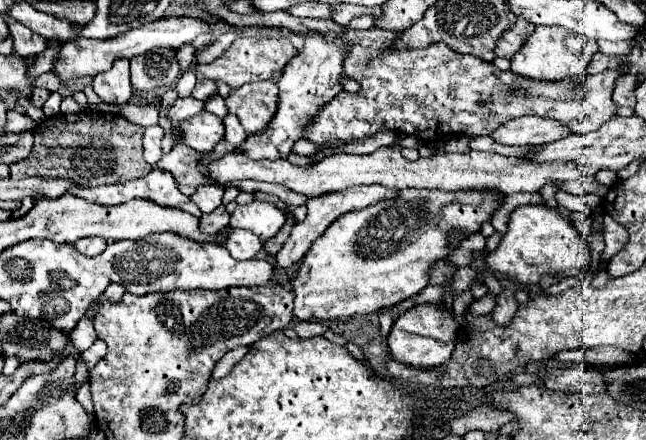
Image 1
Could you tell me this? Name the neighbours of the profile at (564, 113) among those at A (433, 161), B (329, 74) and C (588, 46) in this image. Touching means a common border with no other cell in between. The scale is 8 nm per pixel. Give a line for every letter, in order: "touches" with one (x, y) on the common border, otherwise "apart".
A: touches (413, 135)
B: touches (317, 111)
C: touches (544, 81)

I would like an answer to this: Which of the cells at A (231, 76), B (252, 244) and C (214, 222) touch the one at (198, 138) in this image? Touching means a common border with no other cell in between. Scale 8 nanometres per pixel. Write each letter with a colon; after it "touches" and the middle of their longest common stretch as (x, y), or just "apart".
A: apart
B: apart
C: apart

